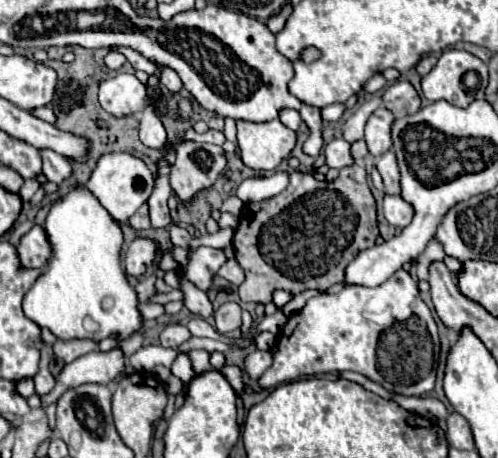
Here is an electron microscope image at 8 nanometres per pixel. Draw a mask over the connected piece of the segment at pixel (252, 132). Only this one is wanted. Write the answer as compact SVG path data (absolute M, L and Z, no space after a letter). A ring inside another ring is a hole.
M280 120L270 122L236 122L237 144L242 162L252 170L276 170L296 146L296 132Z

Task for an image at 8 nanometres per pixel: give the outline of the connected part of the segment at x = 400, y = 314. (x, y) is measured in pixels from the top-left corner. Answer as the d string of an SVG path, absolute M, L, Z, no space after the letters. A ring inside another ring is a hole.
M400 268L376 288L344 286L338 294L310 298L282 328L274 364L262 374L260 386L274 388L304 376L354 370L386 390L424 396L434 388L438 346L436 322L422 302L412 276Z

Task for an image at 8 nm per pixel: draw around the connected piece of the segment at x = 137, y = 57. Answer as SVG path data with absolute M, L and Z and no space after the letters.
M114 46L111 50L120 52L124 54L127 60L134 67L135 71L141 70L146 72L149 76L156 75L160 81L160 68L148 61L144 56L142 56L138 51L133 50L128 47Z

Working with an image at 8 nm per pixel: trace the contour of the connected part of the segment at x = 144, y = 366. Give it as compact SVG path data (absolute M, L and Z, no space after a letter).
M144 346L138 352L130 356L130 366L136 372L152 372L154 366L172 366L174 358L178 356L178 350L174 348L162 348L162 346Z

